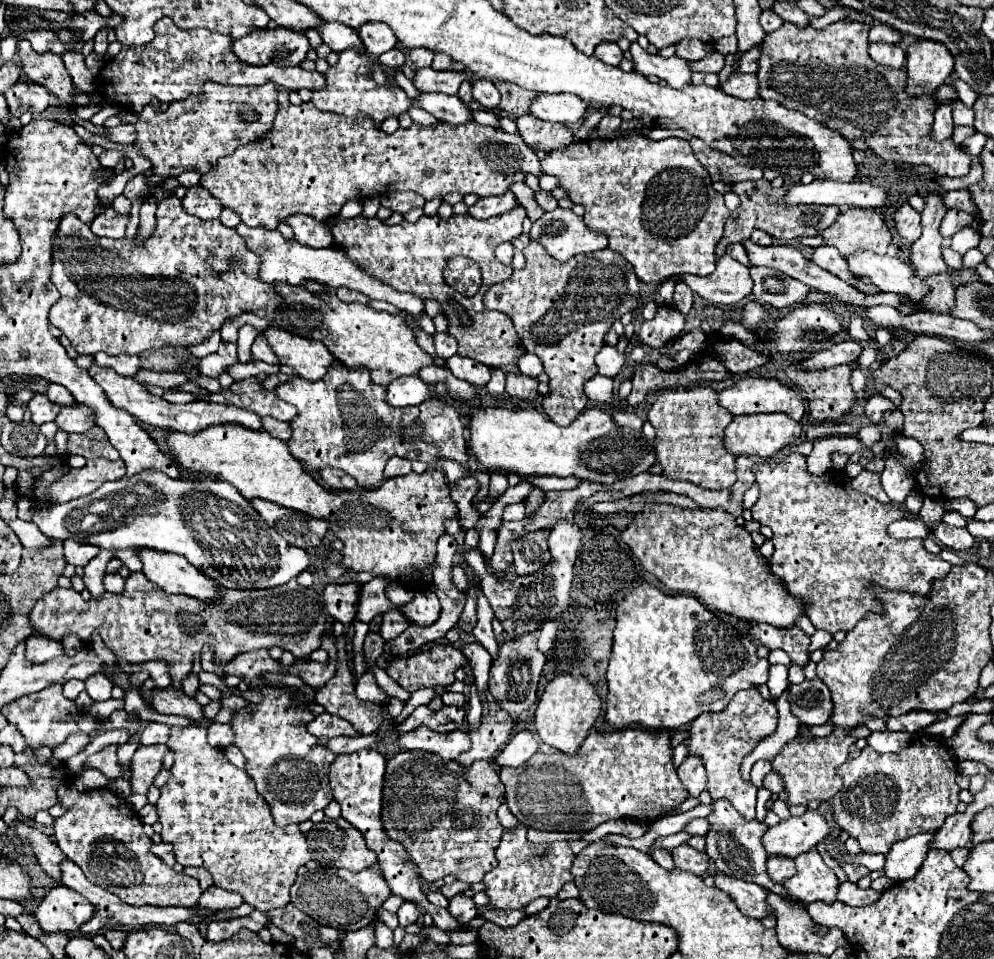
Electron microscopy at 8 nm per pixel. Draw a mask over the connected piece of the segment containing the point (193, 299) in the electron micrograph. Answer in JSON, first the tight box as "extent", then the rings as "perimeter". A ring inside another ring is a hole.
{"extent":[50,196,282,356],"perimeter":[[[176,196],[158,204],[156,230],[142,246],[136,246],[126,238],[100,238],[92,234],[90,226],[78,220],[78,216],[68,214],[60,218],[56,238],[52,242],[52,254],[54,264],[50,280],[62,298],[52,306],[50,322],[62,330],[78,354],[94,356],[102,350],[110,356],[118,356],[142,354],[162,346],[186,348],[206,340],[212,332],[220,330],[226,318],[238,316],[242,312],[252,312],[272,322],[274,312],[282,300],[276,294],[274,284],[264,284],[258,280],[258,256],[244,246],[234,228],[226,228],[220,220],[200,220],[186,214]],[[210,256],[222,256],[234,264],[222,276],[214,276],[214,272],[206,268],[206,260]]]}

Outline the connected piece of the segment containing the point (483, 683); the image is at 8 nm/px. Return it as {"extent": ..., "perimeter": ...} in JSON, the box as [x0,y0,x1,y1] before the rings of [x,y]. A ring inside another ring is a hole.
{"extent":[462,642,492,692],"perimeter":[[[478,642],[466,644],[462,652],[468,658],[468,662],[472,664],[472,672],[476,676],[474,682],[478,686],[478,692],[482,692],[482,688],[488,686],[488,672],[490,672],[490,666],[492,666],[492,656]]]}

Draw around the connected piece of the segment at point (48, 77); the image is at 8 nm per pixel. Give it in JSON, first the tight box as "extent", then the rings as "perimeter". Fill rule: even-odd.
{"extent":[18,40,92,106],"perimeter":[[[28,40],[18,42],[18,56],[20,56],[20,62],[22,62],[24,74],[32,82],[46,86],[48,92],[58,96],[62,102],[68,102],[70,98],[76,98],[78,106],[84,106],[86,102],[90,102],[92,96],[80,92],[74,86],[74,82],[72,82],[70,74],[66,72],[66,66],[64,66],[60,56],[56,56],[52,52],[36,54]],[[72,92],[76,92],[76,96]]]}

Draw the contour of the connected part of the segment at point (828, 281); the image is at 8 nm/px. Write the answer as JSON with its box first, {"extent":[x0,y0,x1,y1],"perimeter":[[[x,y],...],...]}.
{"extent":[742,240,910,308],"perimeter":[[[744,240],[742,244],[746,246],[746,252],[748,252],[748,256],[750,256],[752,266],[770,266],[770,268],[778,268],[778,270],[780,270],[780,272],[784,272],[786,276],[792,276],[792,278],[796,278],[796,280],[804,282],[804,284],[806,284],[806,286],[810,286],[810,288],[818,288],[818,290],[822,290],[822,292],[826,292],[826,294],[830,294],[830,296],[840,298],[840,300],[842,300],[842,302],[846,302],[848,306],[858,308],[858,306],[878,306],[878,304],[890,304],[890,306],[894,306],[894,308],[896,308],[900,302],[910,304],[910,300],[906,300],[904,296],[894,296],[892,292],[880,292],[880,294],[872,294],[872,296],[868,296],[868,294],[860,292],[858,288],[852,288],[852,286],[848,286],[846,282],[842,282],[842,280],[834,278],[830,272],[826,272],[826,270],[818,268],[814,262],[806,260],[806,258],[804,258],[804,256],[802,256],[802,254],[794,248],[794,246],[768,246],[768,248],[764,248],[764,246],[754,244],[752,240]]]}

